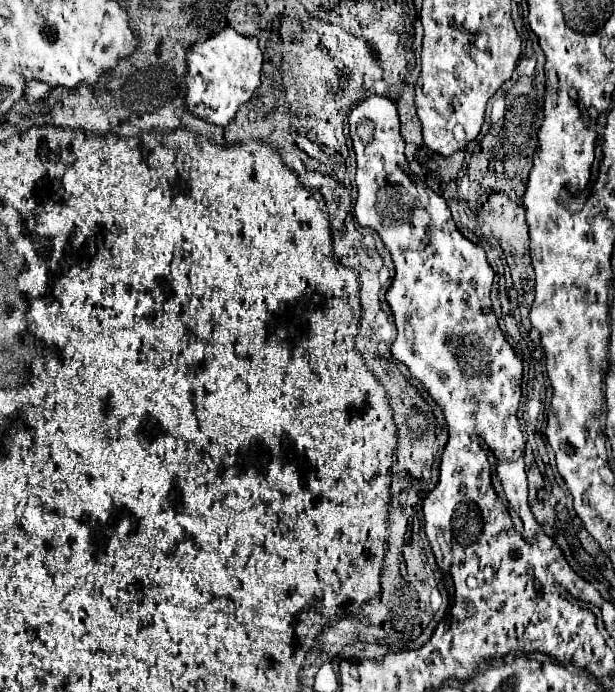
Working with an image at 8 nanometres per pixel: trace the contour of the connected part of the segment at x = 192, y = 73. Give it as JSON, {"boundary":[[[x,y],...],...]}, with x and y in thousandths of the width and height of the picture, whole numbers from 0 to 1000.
{"boundary":[[[364,40],[335,61],[312,66],[302,87],[306,87],[302,153],[315,168],[338,173],[338,179],[371,182],[384,162],[423,127],[429,81],[416,52],[393,52],[377,40]]]}

